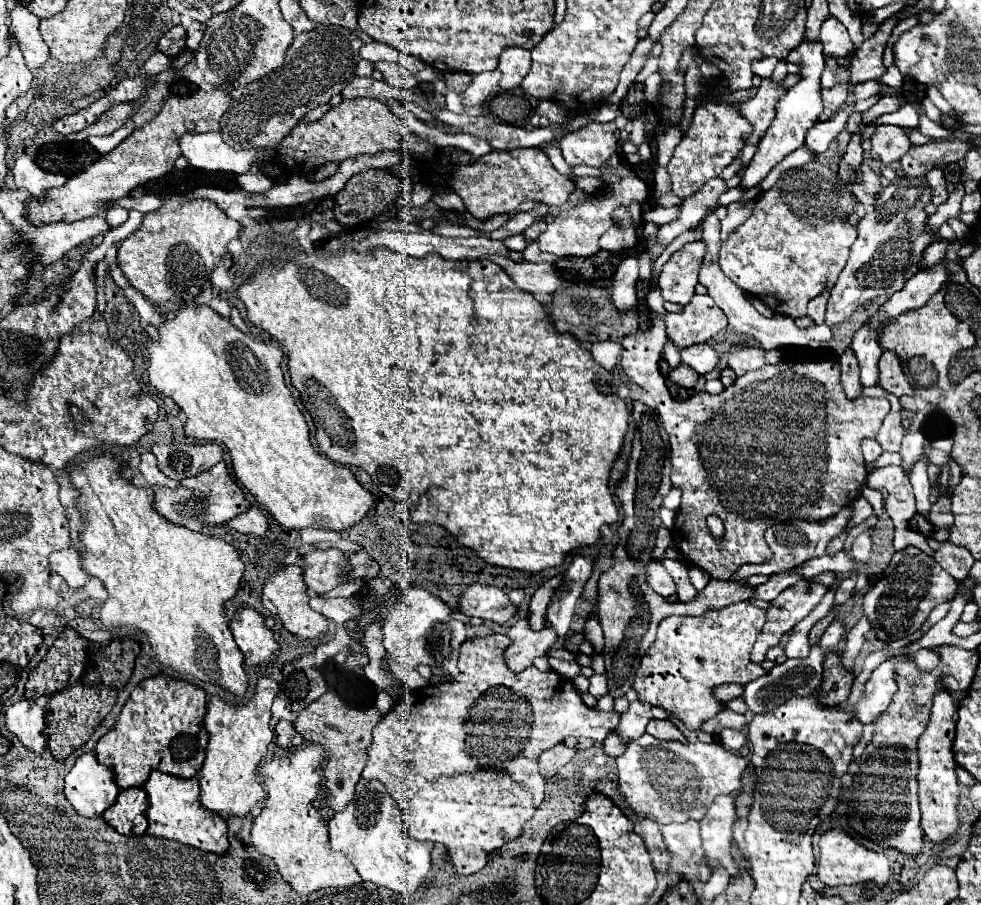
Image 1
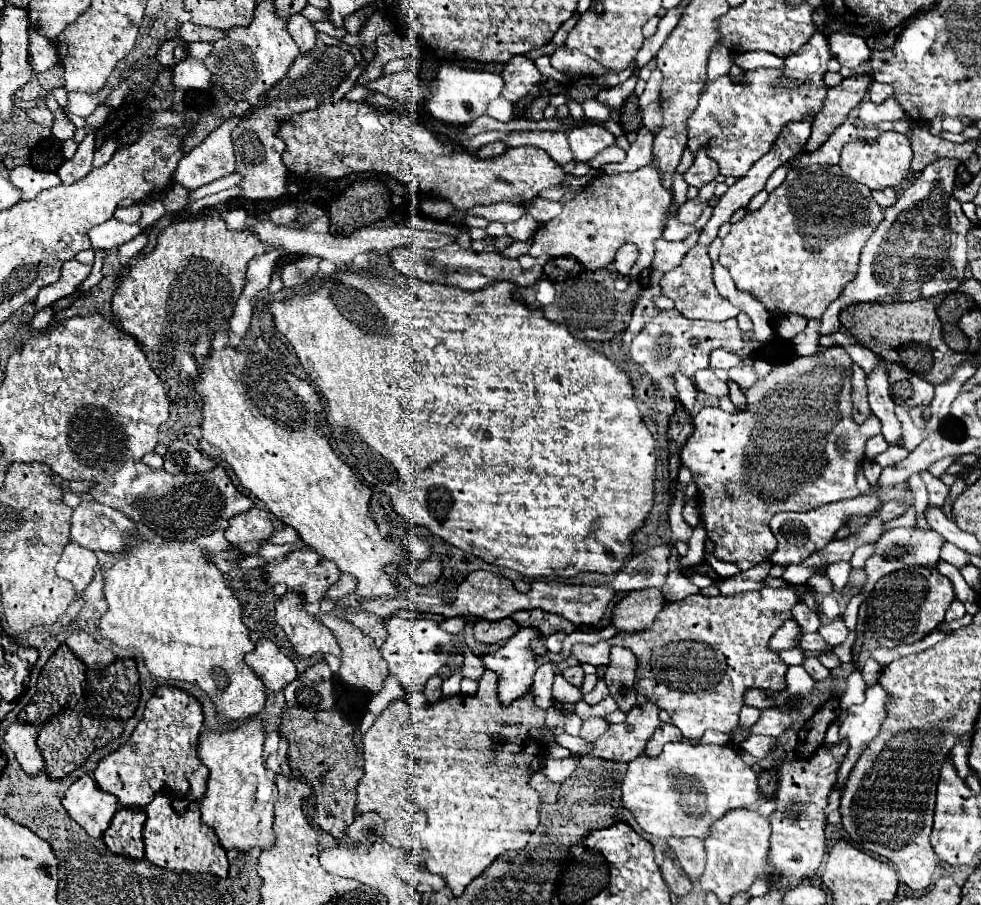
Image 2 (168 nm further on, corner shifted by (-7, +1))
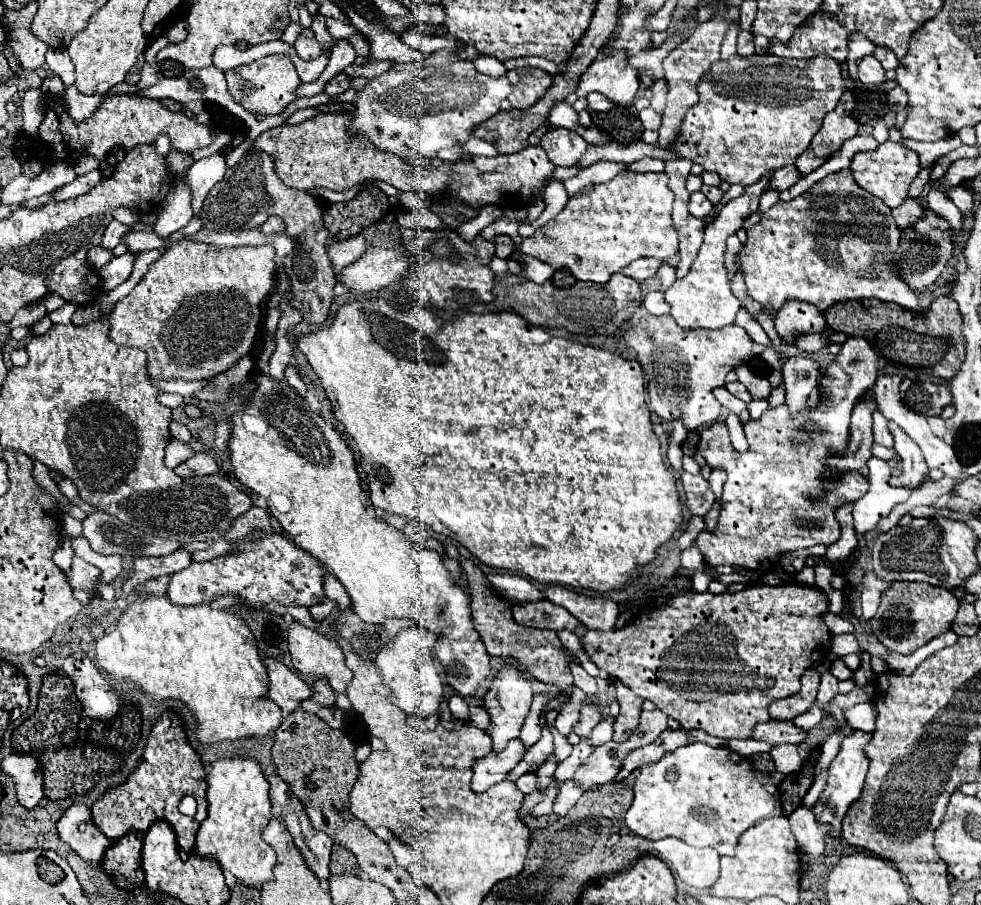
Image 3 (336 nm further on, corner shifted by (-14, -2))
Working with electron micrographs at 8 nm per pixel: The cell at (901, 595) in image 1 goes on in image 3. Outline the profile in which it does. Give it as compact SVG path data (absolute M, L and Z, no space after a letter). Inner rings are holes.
M895 581L883 593L881 605L875 617L869 621L877 639L889 649L901 655L909 655L915 649L923 647L927 641L939 637L941 633L951 629L951 623L957 615L959 599L943 587L933 587L927 583L913 583L913 581Z

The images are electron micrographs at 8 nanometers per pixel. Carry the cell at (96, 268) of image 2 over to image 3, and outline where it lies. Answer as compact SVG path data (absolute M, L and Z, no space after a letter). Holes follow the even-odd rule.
M113 219L113 221L107 225L107 229L105 229L101 247L103 247L103 249L109 249L109 251L115 249L115 247L121 243L121 235L127 233L127 231L131 231L131 225L125 225L125 223Z

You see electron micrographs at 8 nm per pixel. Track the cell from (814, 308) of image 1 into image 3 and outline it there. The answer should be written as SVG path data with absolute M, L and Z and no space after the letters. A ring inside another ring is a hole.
M791 355L783 365L783 379L787 389L787 405L791 413L797 413L809 403L809 397L817 389L821 365L809 355Z

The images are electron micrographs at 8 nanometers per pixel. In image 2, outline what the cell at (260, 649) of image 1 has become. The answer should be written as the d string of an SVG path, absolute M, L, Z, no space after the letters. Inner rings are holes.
M262 640L248 656L248 666L256 672L256 676L264 682L264 686L272 692L282 690L286 684L296 680L298 672L290 658L286 658L278 646L270 640Z

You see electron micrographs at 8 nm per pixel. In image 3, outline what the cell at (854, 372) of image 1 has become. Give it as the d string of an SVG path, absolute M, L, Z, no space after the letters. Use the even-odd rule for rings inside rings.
M865 391L865 395L859 399L851 415L851 427L849 427L851 439L849 439L847 451L827 461L833 475L843 471L853 471L853 469L867 475L867 461L871 459L871 445L873 445L871 417L877 411L875 405L877 403L873 397L873 391Z

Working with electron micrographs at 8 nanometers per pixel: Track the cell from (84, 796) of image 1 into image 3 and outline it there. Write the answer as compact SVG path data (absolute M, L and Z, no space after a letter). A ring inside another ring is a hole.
M73 803L57 821L57 831L87 861L101 861L105 849L113 843L99 833L99 827L91 821L91 809L85 803Z

